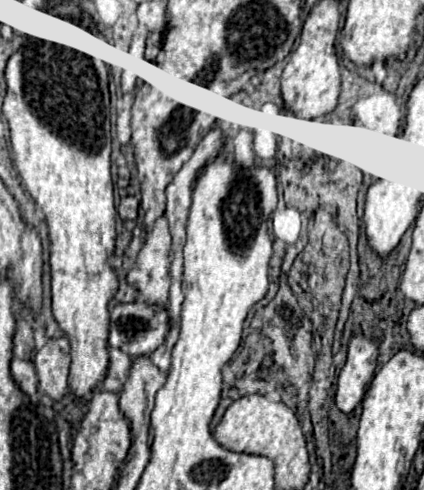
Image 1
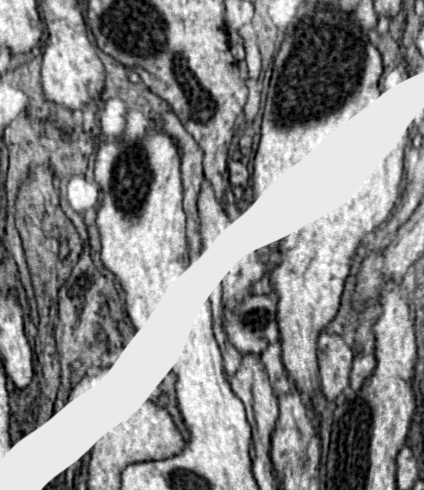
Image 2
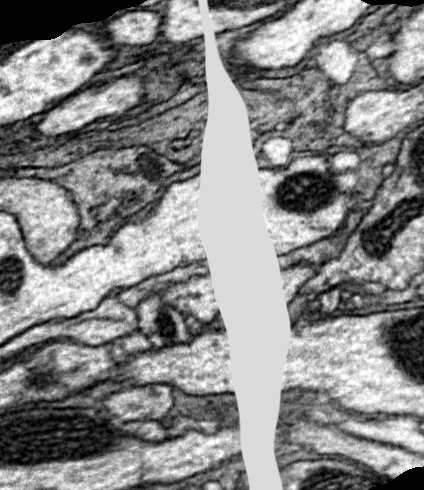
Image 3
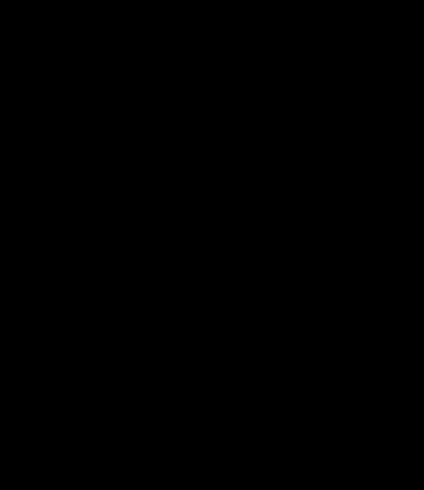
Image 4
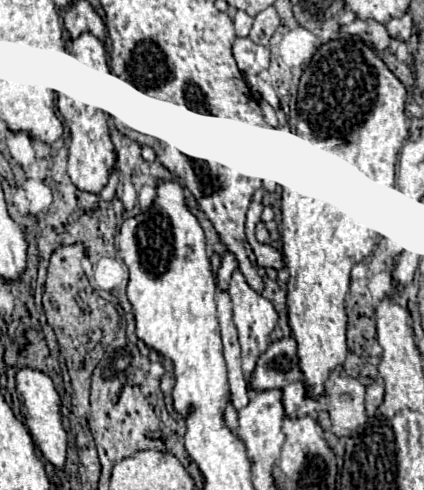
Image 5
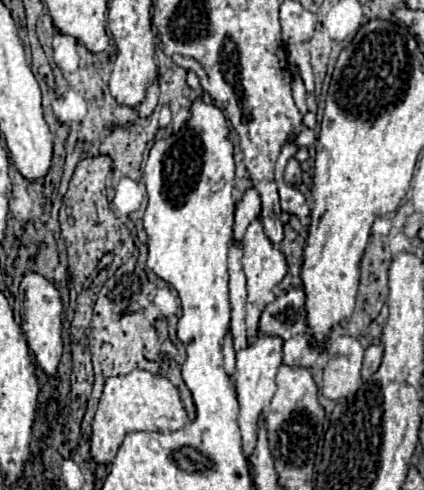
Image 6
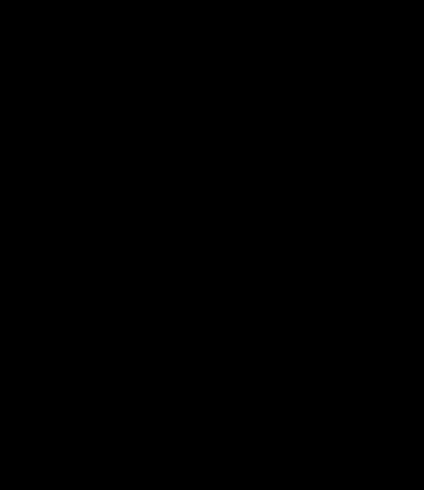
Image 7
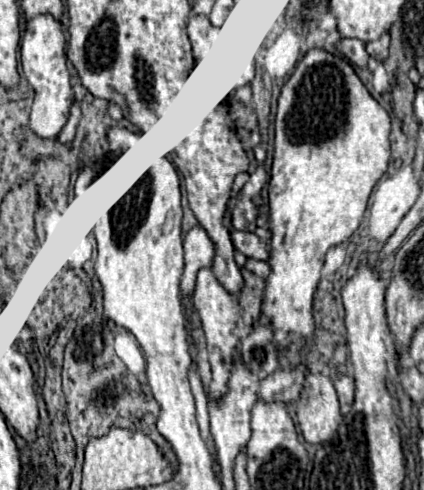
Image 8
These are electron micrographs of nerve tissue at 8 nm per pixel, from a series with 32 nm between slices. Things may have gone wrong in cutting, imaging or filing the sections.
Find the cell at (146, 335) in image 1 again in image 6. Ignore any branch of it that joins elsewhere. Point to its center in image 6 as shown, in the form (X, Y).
(287, 317)

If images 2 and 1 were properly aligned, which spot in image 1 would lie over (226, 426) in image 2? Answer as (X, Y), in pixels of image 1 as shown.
(175, 413)

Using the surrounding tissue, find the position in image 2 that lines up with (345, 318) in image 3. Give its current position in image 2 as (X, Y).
(257, 159)

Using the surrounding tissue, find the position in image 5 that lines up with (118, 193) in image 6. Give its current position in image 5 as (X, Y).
(97, 270)

